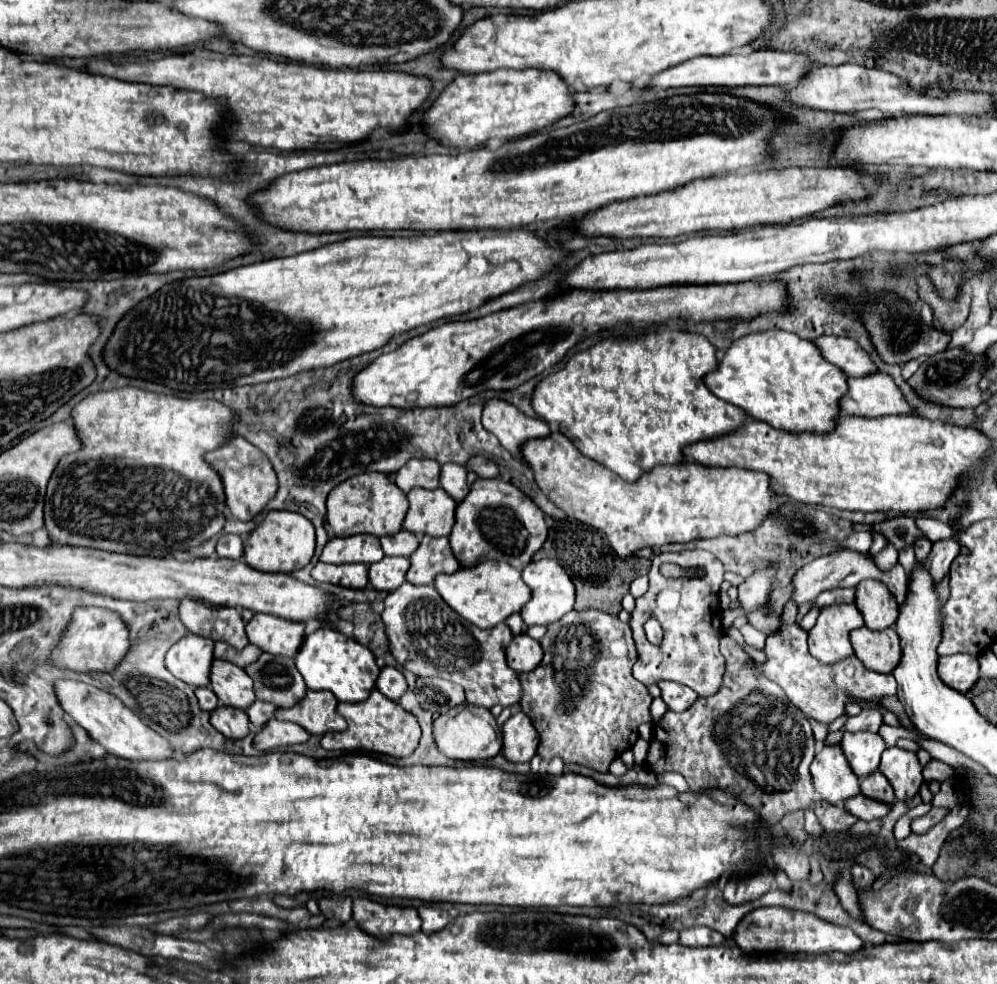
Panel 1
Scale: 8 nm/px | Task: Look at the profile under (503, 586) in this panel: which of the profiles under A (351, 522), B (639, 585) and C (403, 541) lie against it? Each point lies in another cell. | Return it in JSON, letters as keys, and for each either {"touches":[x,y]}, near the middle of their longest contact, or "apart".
{"A":"apart","B":"apart","C":"apart"}

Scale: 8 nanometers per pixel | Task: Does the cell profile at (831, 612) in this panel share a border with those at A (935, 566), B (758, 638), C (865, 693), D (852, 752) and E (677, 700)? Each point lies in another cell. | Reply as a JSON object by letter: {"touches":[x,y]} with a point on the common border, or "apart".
{"A":"apart","B":"apart","C":{"touches":[818,660]},"D":"apart","E":"apart"}

